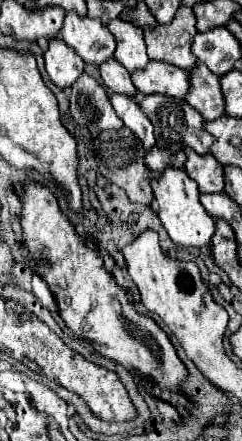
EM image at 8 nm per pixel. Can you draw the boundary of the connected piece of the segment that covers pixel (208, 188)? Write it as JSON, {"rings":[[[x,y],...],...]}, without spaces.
{"rings":[[[185,148],[187,162],[185,162],[185,172],[199,184],[199,192],[223,192],[225,188],[225,172],[221,164],[209,154],[209,156],[197,156],[197,152],[189,152]]]}

